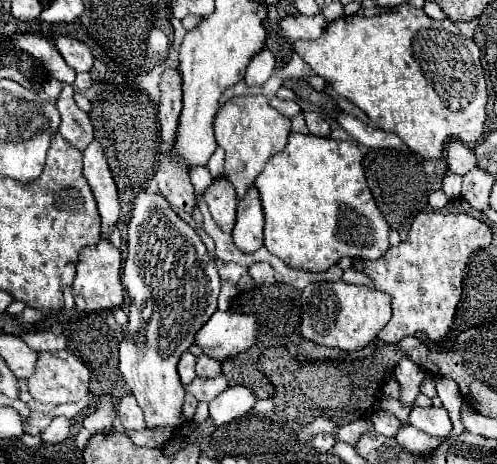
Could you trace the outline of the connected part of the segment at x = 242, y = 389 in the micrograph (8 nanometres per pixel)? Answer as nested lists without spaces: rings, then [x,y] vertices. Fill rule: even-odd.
[[[229,386],[215,400],[209,402],[209,416],[217,426],[233,422],[245,414],[249,414],[257,402],[255,390],[247,386]]]

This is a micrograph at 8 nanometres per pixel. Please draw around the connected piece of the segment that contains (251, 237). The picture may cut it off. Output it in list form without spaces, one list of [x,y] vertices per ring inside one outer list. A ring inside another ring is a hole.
[[[249,188],[245,198],[237,204],[233,242],[245,254],[253,254],[263,246],[263,208],[255,188]]]

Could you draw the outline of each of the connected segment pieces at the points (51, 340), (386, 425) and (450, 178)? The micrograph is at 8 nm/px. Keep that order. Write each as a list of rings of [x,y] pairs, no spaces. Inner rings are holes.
[[[35,332],[35,334],[23,334],[23,340],[37,352],[59,352],[59,350],[65,350],[67,346],[67,338],[61,334],[61,336],[55,336],[51,332]]]
[[[379,412],[379,414],[373,416],[373,426],[375,426],[377,434],[395,436],[397,428],[401,426],[401,420],[397,420],[391,412]]]
[[[449,172],[443,178],[443,192],[447,194],[447,198],[459,198],[461,196],[461,176]]]

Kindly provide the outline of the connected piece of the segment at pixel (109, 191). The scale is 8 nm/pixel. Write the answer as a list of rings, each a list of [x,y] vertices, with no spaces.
[[[93,140],[83,152],[83,176],[89,182],[93,196],[97,200],[97,208],[101,214],[101,236],[107,238],[111,226],[119,220],[119,200],[117,200],[117,188],[111,178],[111,170],[107,166],[107,160],[103,156],[103,150],[97,140]]]

